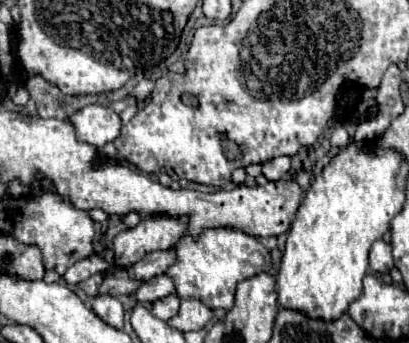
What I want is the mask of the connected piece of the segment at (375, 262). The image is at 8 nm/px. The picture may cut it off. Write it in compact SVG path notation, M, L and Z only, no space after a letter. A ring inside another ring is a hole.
M377 240L369 252L369 270L373 272L389 272L393 268L391 246L385 240Z

